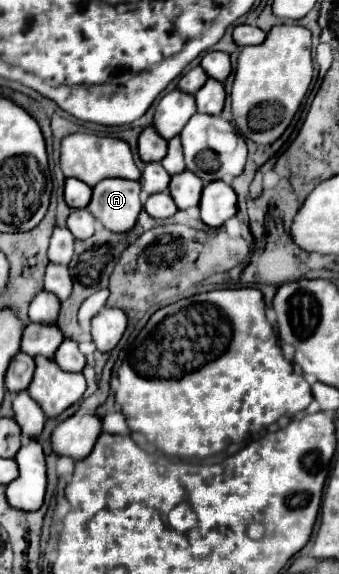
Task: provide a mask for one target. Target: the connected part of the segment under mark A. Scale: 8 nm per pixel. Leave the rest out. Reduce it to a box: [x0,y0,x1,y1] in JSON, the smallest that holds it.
[88,178,142,232]

